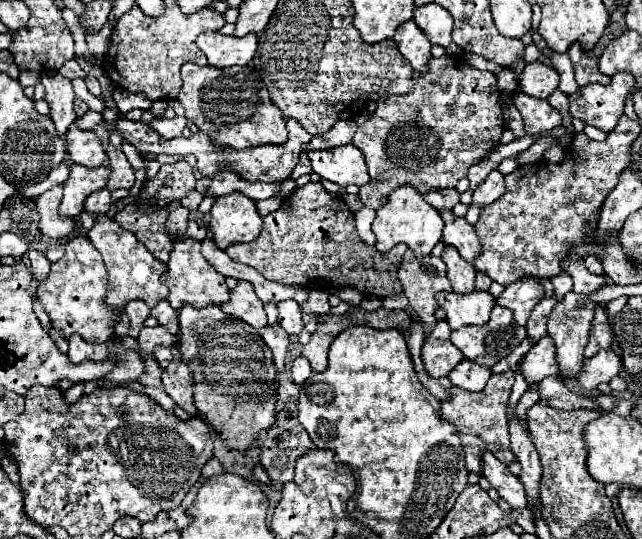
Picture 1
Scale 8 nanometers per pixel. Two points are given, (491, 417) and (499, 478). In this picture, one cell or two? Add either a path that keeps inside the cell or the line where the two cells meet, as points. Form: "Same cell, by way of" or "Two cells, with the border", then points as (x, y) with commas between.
Two cells, with the border (480, 474), (482, 462), (481, 456), (486, 451), (492, 452), (501, 462), (503, 462), (503, 464), (508, 465)

